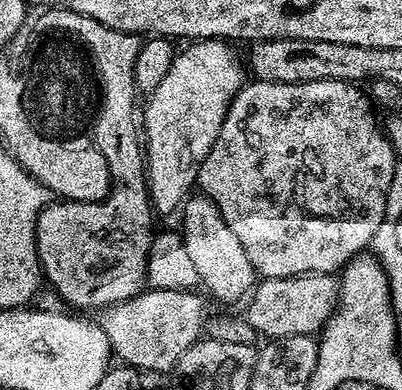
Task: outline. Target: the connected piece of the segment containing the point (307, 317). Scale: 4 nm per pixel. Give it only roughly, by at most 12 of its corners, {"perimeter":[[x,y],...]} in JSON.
{"perimeter":[[334,275],[263,278],[245,319],[260,337],[322,332]]}

